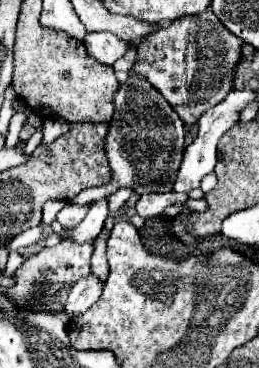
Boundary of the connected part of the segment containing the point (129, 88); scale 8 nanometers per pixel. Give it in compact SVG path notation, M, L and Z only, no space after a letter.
M129 74L129 80L119 86L113 96L113 104L115 112L105 138L111 180L107 186L83 190L71 200L71 204L89 204L93 200L107 198L119 188L131 188L139 196L149 192L173 192L173 178L177 176L185 152L185 128L175 110L165 102L165 98L161 98L159 90L153 90L153 86L137 74Z

